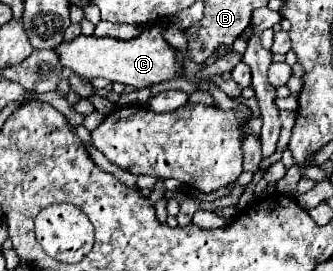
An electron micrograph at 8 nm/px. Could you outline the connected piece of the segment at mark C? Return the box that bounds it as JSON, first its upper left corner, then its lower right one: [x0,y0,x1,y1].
[55,25,179,89]

